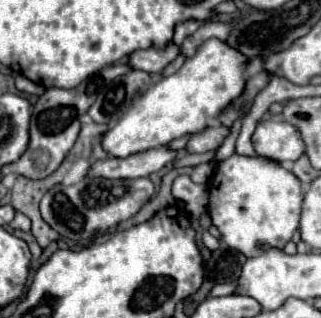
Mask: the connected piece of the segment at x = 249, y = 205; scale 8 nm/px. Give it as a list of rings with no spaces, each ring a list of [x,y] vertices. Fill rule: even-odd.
[[[234,154],[216,164],[208,192],[212,224],[220,230],[222,240],[246,258],[256,256],[256,252],[264,252],[264,248],[282,250],[298,230],[302,212],[302,182],[276,160]]]

